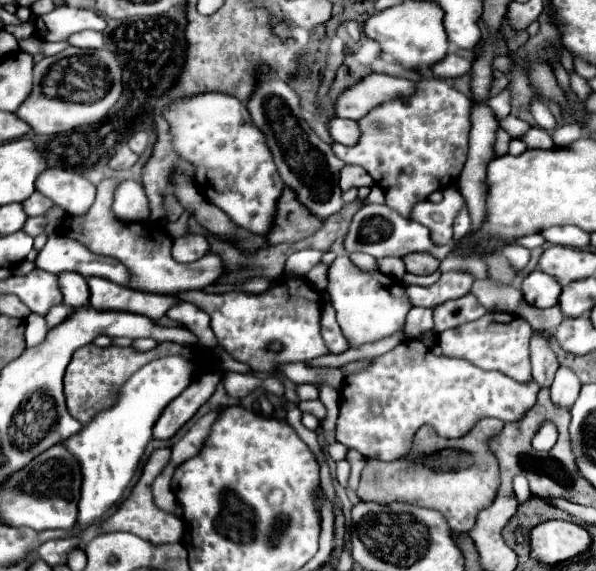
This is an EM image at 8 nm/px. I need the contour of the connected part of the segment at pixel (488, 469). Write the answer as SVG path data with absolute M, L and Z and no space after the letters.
M482 419L464 437L438 441L438 451L430 455L392 463L370 459L370 477L392 477L392 481L388 481L388 485L384 485L380 491L380 501L406 501L426 509L436 509L446 517L446 523L452 531L470 531L474 527L476 515L494 501L496 489L500 485L498 461L488 449L486 439L500 433L502 427L504 423L498 419Z

